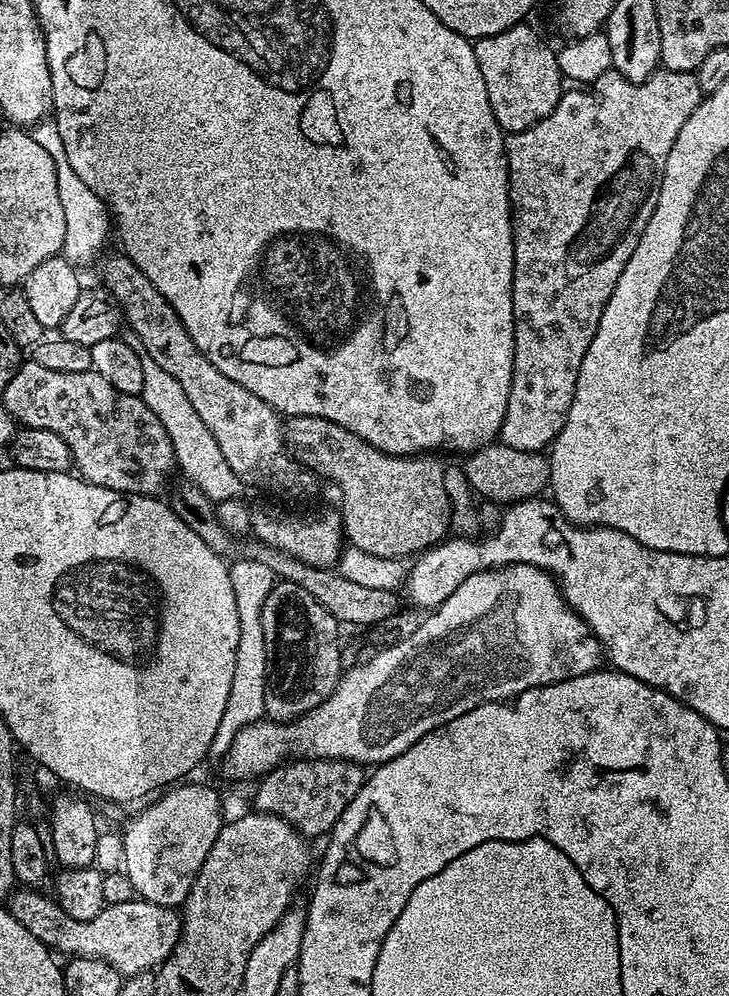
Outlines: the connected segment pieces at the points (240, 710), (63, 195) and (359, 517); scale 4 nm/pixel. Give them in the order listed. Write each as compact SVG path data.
M232 560L228 564L230 586L234 586L234 602L238 606L238 655L234 661L234 682L230 684L230 698L226 698L226 710L222 722L218 722L218 734L214 734L212 752L223 758L230 750L234 738L256 720L265 719L264 707L268 704L268 659L266 638L262 630L262 608L270 590L277 584L274 570L263 562Z
M45 118L38 124L31 125L30 135L50 158L54 158L54 170L58 174L58 199L62 202L62 210L66 210L66 222L68 223L68 239L64 241L63 257L71 262L73 268L84 270L87 264L96 260L100 247L108 240L108 228L110 232L110 209L74 174L74 166L70 166L70 158L66 158L66 146L62 146L62 134L58 134L58 126L55 119Z
M317 416L291 417L286 440L304 451L303 467L321 481L333 480L344 491L343 535L349 545L378 558L412 558L435 548L449 535L449 491L443 485L446 464L439 455L386 454L346 426Z

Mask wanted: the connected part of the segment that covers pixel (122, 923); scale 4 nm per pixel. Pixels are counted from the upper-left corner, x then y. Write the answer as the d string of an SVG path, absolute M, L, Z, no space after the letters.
M27 886L17 887L7 897L8 912L53 953L64 955L64 958L98 958L114 966L121 978L159 969L180 941L182 916L175 907L133 898L117 904L105 903L103 910L94 918L79 920L70 918L70 914L66 914L51 895L43 896L42 893Z

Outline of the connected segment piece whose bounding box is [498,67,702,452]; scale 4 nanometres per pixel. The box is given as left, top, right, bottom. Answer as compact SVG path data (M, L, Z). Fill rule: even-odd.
M661 67L650 78L635 84L613 70L602 74L602 78L598 78L593 84L576 86L565 91L551 114L542 118L534 126L521 132L511 133L505 139L504 153L508 159L508 200L512 204L512 237L514 238L514 274L512 275L514 370L510 398L506 402L506 418L500 427L499 443L514 446L514 450L544 452L562 430L570 414L570 402L574 402L574 386L578 382L578 370L582 370L582 358L586 358L586 350L590 350L590 342L594 342L594 334L598 334L598 322L602 318L602 310L606 310L606 302L610 302L610 294L614 294L614 286L618 286L618 278L626 262L630 262L630 254L634 254L634 246L638 246L638 238L642 238L642 230L646 230L646 222L650 222L650 214L654 214L654 206L658 206L658 194L662 186L662 174L666 170L666 158L670 158L670 146L674 146L674 138L678 138L678 130L686 126L686 118L694 114L701 99L702 93L695 72L675 72Z

